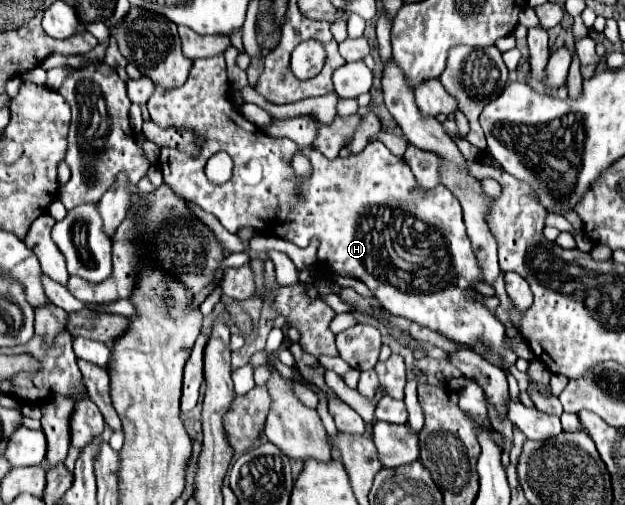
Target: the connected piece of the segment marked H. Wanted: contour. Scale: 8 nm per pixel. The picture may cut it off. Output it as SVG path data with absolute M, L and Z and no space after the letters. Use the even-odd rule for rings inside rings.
M218 54L210 58L196 58L186 84L182 84L180 88L156 86L152 98L148 100L150 118L154 122L158 122L160 126L188 126L194 128L194 132L198 132L202 138L202 150L198 158L188 158L184 152L168 146L164 146L160 152L160 170L164 174L164 182L176 194L196 202L202 210L212 212L232 234L236 234L242 226L252 226L256 232L274 234L278 238L294 242L300 248L306 248L312 238L318 238L318 264L324 270L334 270L342 276L350 274L356 280L364 282L388 312L428 326L430 330L448 334L448 338L456 342L480 344L484 346L484 350L498 354L502 360L500 366L506 370L516 364L518 356L508 346L504 326L488 308L464 296L464 292L470 290L470 284L480 280L480 268L476 266L476 258L466 236L460 202L446 186L436 186L430 192L418 192L418 184L408 162L394 156L378 140L372 140L358 156L334 160L328 160L316 150L310 152L308 148L304 148L302 152L310 158L314 174L302 186L304 202L300 204L294 198L294 190L300 186L300 182L294 178L294 170L290 166L296 144L288 138L266 136L260 128L248 122L242 112L238 112L230 102L230 92L232 84L226 74L224 54ZM216 152L228 152L228 156L234 160L234 176L224 186L214 186L204 176L204 164Z

